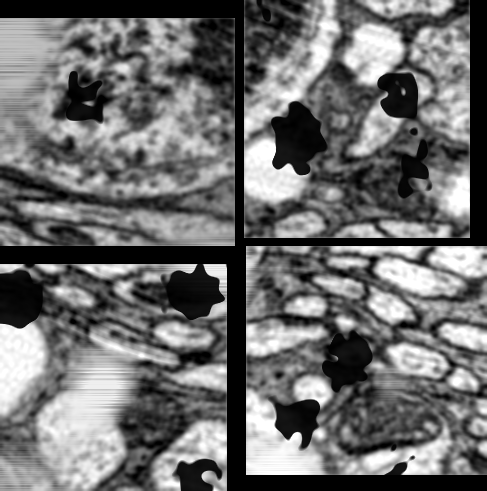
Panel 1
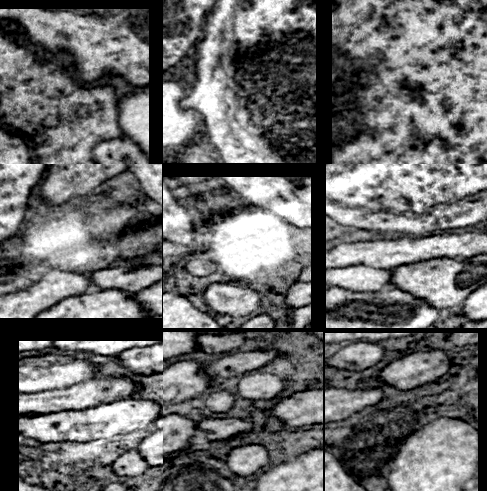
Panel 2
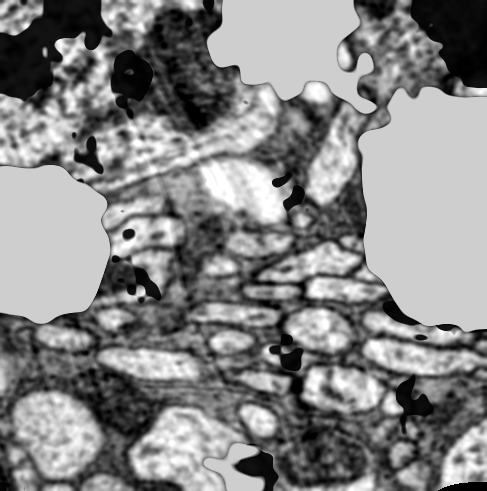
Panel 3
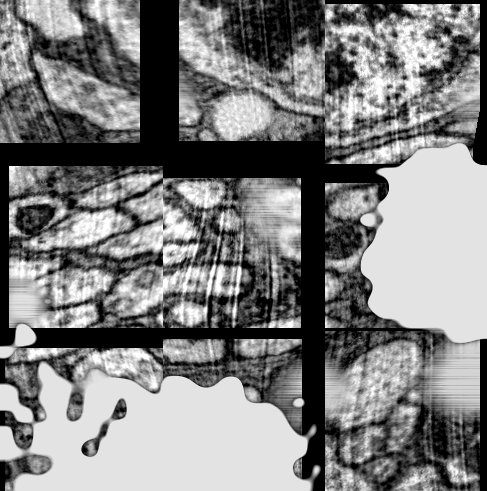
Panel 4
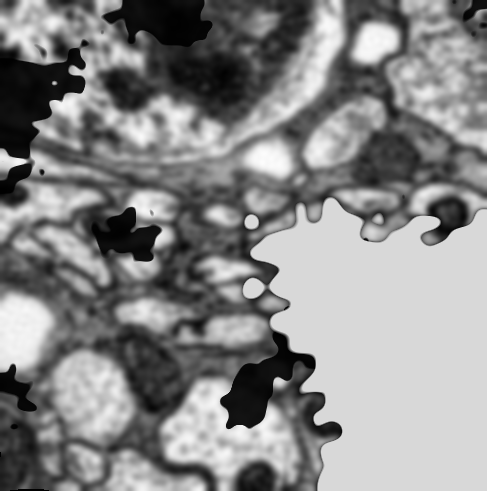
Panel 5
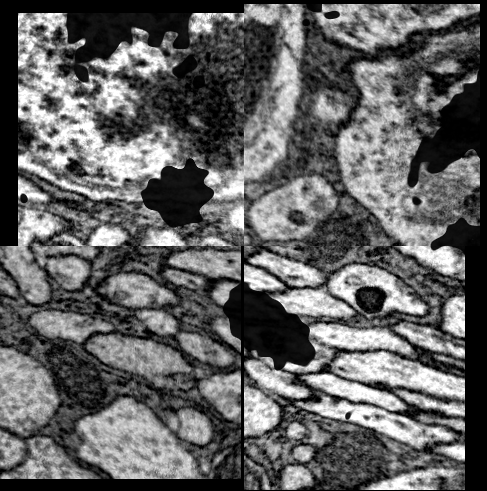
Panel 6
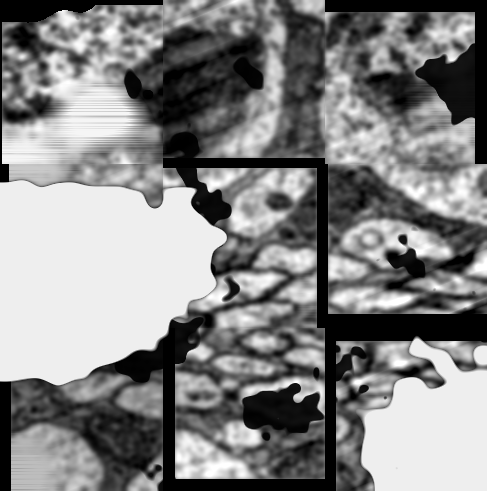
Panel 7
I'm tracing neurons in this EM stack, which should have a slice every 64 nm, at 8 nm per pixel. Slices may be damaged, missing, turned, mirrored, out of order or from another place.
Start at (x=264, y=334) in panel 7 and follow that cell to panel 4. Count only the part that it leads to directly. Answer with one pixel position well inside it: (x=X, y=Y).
(x=144, y=290)

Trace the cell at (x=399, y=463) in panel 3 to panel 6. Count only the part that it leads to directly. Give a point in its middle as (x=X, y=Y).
(x=296, y=479)

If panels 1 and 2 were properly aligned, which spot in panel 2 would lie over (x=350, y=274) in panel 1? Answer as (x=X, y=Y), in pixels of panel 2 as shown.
(x=202, y=356)

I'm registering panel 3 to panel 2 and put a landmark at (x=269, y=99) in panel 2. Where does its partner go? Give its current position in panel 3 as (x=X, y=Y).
(x=208, y=70)

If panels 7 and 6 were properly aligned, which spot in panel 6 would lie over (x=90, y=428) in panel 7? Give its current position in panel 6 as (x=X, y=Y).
(x=52, y=363)

